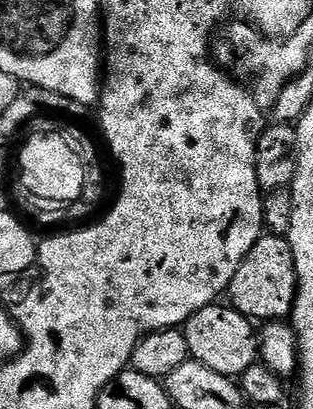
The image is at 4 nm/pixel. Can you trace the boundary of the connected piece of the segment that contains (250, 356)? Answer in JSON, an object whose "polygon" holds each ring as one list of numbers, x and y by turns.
{"polygon":[[213,304,194,312,182,329,186,336,189,355,195,361,206,364,206,368,214,368,214,372,229,376,239,376,246,368,257,365,260,353,258,330,255,330,253,319,239,314,230,304]]}

